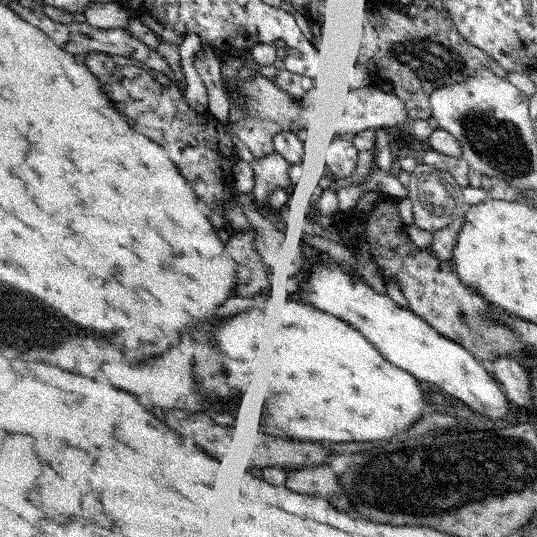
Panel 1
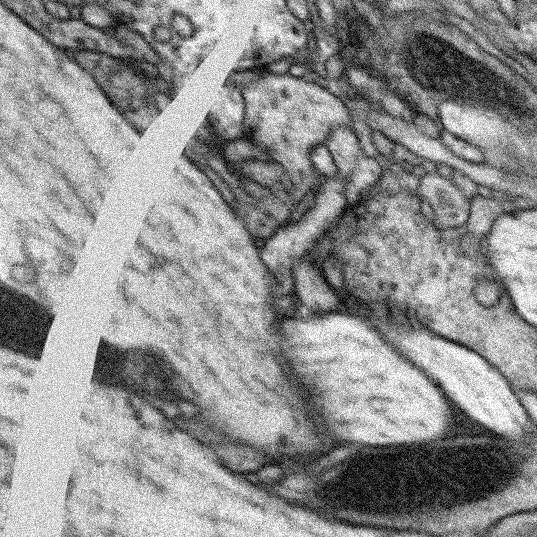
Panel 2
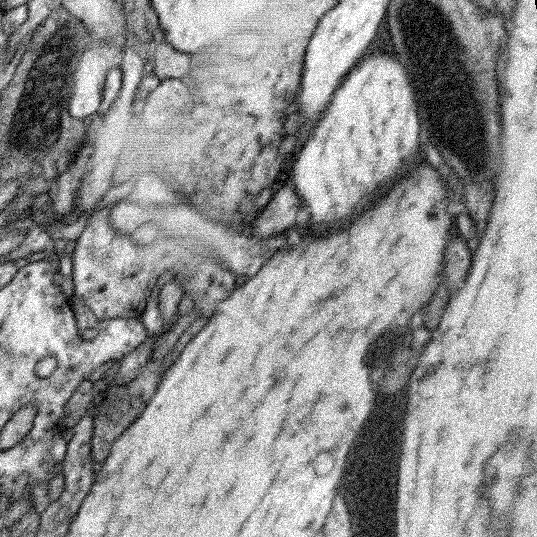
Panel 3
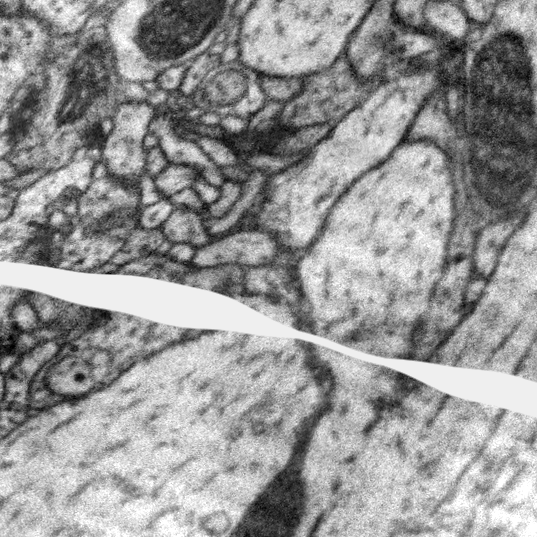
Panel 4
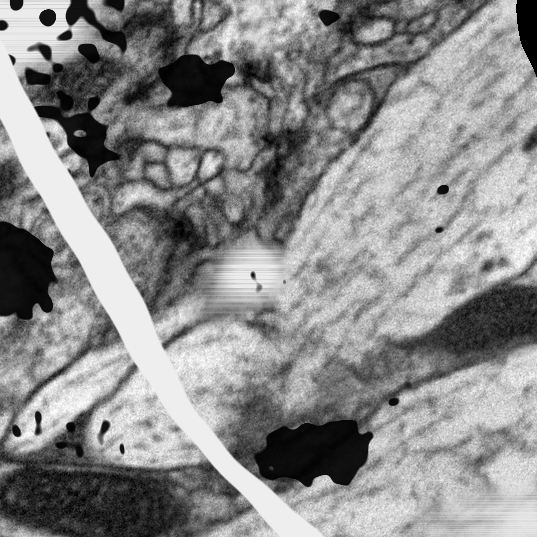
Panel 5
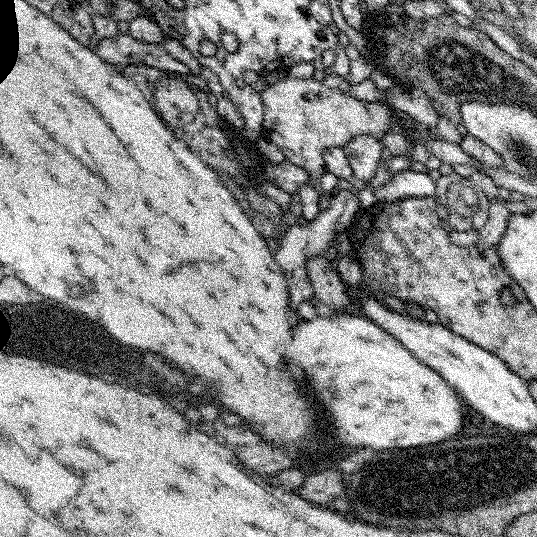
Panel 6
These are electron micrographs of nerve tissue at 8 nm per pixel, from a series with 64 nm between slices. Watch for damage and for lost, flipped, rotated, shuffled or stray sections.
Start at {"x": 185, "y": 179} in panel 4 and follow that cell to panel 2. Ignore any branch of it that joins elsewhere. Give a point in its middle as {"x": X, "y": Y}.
{"x": 345, "y": 147}

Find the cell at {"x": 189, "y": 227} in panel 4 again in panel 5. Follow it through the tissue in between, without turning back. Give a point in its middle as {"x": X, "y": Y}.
{"x": 242, "y": 184}

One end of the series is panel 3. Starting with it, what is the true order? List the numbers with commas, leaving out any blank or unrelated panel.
3, 2, 6, 5, 1, 4

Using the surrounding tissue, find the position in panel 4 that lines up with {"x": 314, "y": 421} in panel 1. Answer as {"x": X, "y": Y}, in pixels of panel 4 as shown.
{"x": 427, "y": 247}

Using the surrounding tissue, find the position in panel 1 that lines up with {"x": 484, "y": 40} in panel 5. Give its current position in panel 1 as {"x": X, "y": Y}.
{"x": 1, "y": 38}

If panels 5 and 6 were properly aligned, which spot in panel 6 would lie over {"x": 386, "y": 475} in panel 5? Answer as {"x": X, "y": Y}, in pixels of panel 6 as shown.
{"x": 177, "y": 480}

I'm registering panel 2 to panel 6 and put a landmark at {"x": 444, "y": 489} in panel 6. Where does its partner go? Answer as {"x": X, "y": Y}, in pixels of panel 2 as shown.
{"x": 427, "y": 488}

